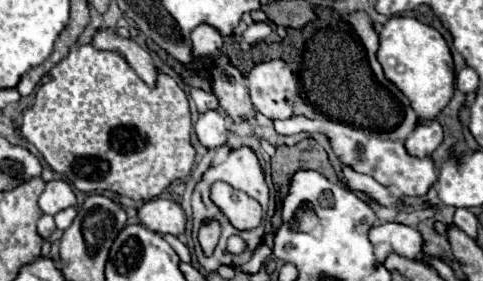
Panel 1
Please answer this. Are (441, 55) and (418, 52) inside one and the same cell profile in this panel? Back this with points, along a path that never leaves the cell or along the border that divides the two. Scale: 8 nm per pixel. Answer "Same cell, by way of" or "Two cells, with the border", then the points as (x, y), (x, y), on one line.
Same cell, by way of (430, 52)

